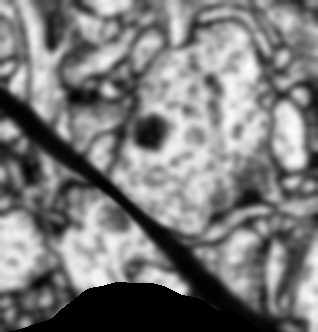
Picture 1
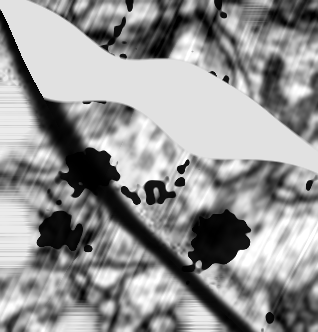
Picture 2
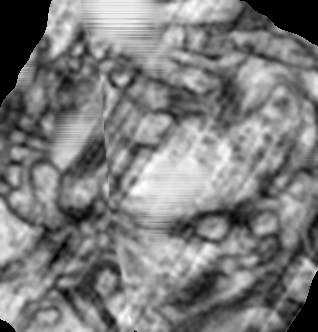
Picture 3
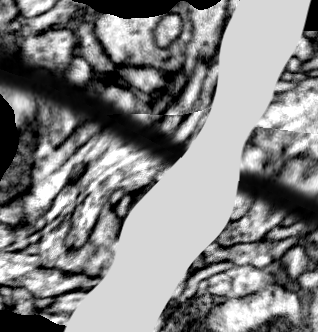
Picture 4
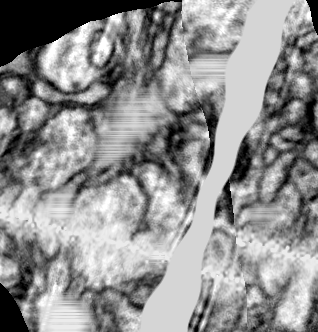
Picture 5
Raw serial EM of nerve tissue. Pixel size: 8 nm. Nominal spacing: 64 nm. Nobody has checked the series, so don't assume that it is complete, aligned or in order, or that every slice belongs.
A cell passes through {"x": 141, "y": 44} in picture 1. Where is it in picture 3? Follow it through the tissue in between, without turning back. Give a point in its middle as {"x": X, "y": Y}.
{"x": 197, "y": 82}

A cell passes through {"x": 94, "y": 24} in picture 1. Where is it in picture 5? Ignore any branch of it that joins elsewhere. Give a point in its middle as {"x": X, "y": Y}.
{"x": 274, "y": 272}

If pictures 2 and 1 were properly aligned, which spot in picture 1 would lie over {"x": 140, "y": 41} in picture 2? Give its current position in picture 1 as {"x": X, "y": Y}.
{"x": 262, "y": 159}

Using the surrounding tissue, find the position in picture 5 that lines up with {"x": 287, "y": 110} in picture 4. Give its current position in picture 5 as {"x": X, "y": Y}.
{"x": 177, "y": 65}

